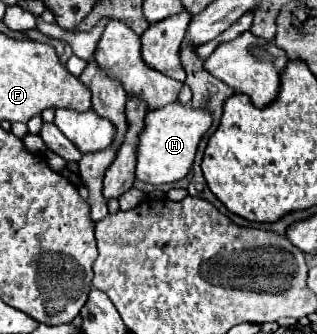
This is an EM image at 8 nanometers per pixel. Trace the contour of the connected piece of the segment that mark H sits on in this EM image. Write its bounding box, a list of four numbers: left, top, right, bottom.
[135,102,211,184]

